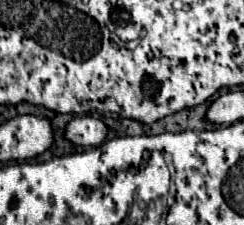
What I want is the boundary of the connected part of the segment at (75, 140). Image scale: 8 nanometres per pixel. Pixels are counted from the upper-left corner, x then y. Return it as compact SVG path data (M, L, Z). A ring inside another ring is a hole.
M74 116L66 128L64 138L74 146L98 146L106 138L106 124L94 116Z

